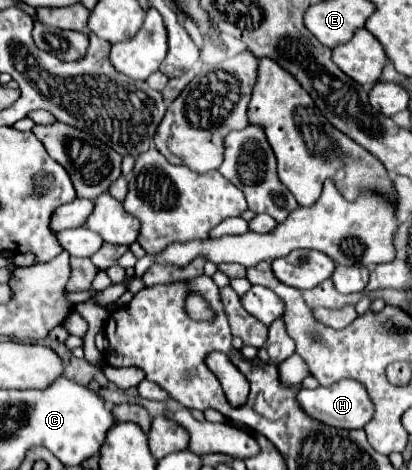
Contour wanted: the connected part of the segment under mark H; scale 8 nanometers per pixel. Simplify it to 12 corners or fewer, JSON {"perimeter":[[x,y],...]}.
{"perimeter":[[340,380],[298,400],[334,428],[364,428],[374,404],[358,380]]}

